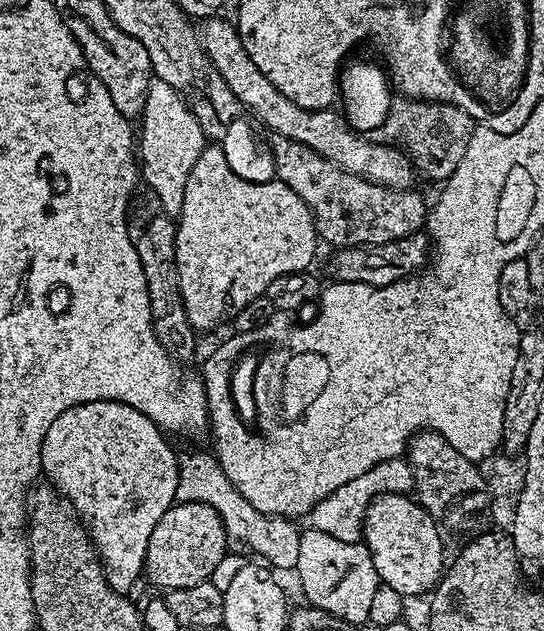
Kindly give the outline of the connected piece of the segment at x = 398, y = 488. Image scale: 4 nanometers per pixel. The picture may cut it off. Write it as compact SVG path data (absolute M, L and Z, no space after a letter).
M404 457L380 462L367 472L367 480L363 480L363 476L355 476L355 480L347 480L343 488L335 488L331 496L319 500L307 515L308 529L327 532L327 536L335 536L335 540L361 542L365 532L365 513L370 504L382 494L409 494L413 489L413 469Z

